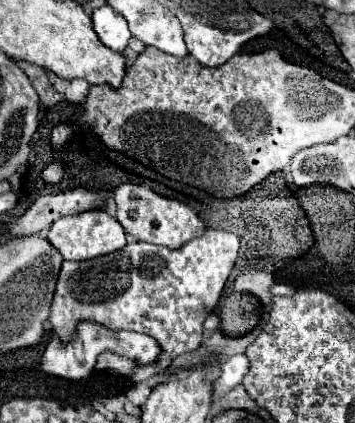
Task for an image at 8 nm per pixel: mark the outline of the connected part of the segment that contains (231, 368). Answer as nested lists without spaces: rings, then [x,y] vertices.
[[[238,354],[222,364],[222,374],[218,376],[218,384],[212,386],[212,404],[218,402],[228,390],[240,384],[240,380],[248,372],[248,358],[244,354]]]

